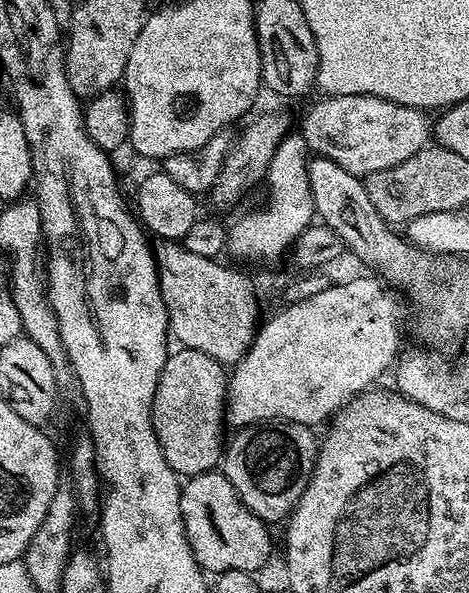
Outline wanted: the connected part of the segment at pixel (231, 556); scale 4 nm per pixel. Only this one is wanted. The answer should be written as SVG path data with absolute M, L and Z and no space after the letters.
M213 469L189 478L180 489L180 504L182 505L182 521L186 529L186 537L190 541L190 549L198 561L198 565L208 573L222 571L259 572L259 567L268 563L272 555L272 535L269 524L264 523L238 497L234 485L223 473L223 470Z

